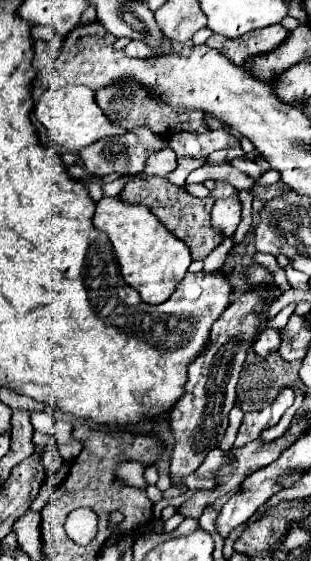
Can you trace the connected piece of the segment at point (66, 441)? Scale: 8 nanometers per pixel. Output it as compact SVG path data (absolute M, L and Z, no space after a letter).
M57 420L57 432L55 432L57 448L59 448L61 457L68 462L73 461L83 450L83 442L74 440L71 430L73 426L69 422Z

